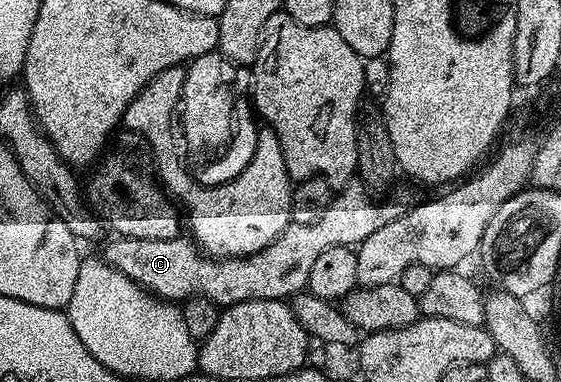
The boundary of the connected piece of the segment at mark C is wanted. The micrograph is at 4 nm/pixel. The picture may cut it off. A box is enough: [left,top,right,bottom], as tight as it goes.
[100,181,399,308]

